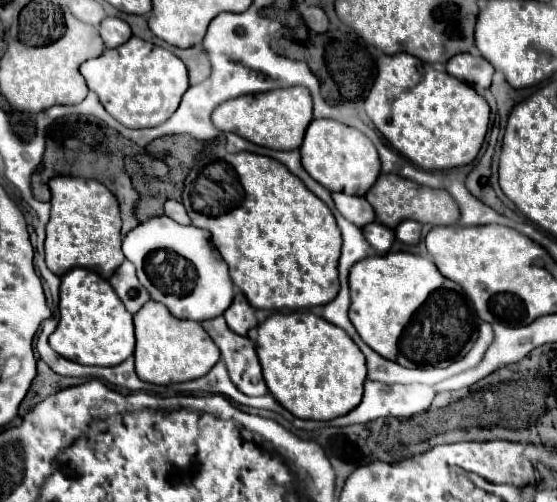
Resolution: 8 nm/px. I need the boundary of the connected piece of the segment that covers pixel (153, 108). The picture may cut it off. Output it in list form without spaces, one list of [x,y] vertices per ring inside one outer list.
[[[132,37],[128,43],[116,49],[106,49],[100,57],[88,59],[80,67],[80,73],[90,91],[100,97],[104,109],[130,129],[154,127],[170,119],[170,115],[178,109],[184,91],[188,89],[186,65],[168,49],[138,37]]]

